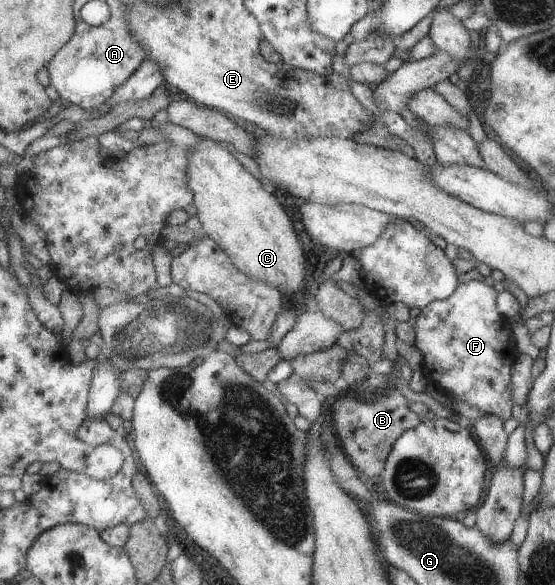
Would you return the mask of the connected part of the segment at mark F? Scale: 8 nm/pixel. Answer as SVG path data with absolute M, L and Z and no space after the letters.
M478 280L457 284L454 292L442 300L430 301L415 317L414 346L419 349L425 363L420 370L426 374L430 384L453 400L464 401L484 414L493 414L502 420L511 417L510 373L516 351L509 343L510 325L496 308L496 295L492 288Z

